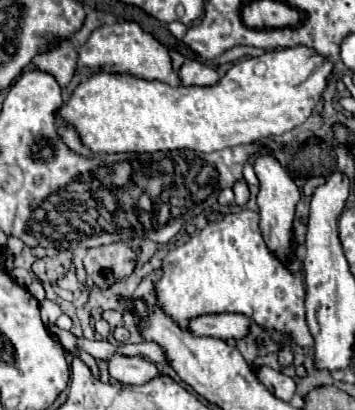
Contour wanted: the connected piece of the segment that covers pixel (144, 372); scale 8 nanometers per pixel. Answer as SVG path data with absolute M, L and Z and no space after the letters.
M114 353L106 363L110 377L122 385L144 385L158 375L156 365L144 357L126 357Z

